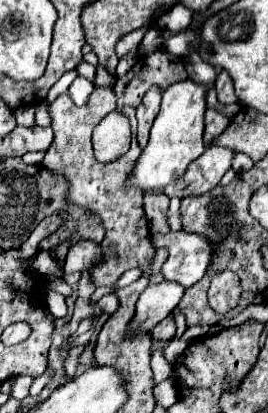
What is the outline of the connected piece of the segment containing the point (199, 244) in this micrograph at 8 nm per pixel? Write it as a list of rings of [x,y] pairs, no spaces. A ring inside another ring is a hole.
[[[175,231],[169,233],[169,237],[169,259],[161,267],[163,279],[191,287],[205,275],[207,267],[211,265],[213,249],[201,235],[195,233]]]

